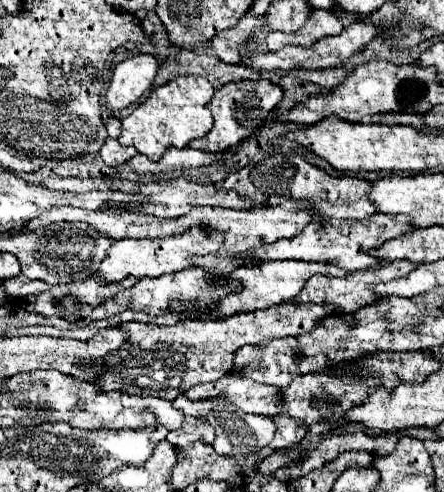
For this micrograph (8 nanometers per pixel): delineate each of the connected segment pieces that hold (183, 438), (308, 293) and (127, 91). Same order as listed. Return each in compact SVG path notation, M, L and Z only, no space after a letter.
M187 417L187 421L183 423L183 427L179 431L171 431L171 435L167 435L167 441L173 443L175 447L191 447L195 441L201 441L211 445L215 439L213 427L205 421L197 421L193 417Z
M395 261L395 263L389 263L385 265L385 269L375 269L375 271L355 271L351 273L349 277L313 277L309 281L309 285L305 287L303 295L295 299L295 303L333 303L337 309L341 309L343 313L355 313L357 309L365 307L365 305L373 305L381 299L379 293L375 293L371 287L377 285L377 283L385 283L385 281L391 281L391 279L399 279L399 277L407 277L413 269L417 269L419 263L413 263L413 261Z
M137 55L121 61L115 67L109 89L105 93L107 111L115 113L135 105L141 95L153 87L157 69L157 61L151 55Z

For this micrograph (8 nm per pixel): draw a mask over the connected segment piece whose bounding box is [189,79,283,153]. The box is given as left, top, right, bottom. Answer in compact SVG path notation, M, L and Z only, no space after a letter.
M259 79L259 81L235 81L235 83L227 83L221 89L215 91L211 103L209 103L209 111L213 115L213 129L197 141L191 141L189 147L191 149L201 149L201 151L209 151L209 153L223 153L235 145L239 145L243 139L251 137L265 121L265 117L281 103L283 99L283 89L271 81Z

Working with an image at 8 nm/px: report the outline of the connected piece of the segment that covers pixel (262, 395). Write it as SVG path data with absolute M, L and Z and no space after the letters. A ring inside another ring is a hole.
M225 375L221 381L215 383L205 383L205 385L195 385L193 389L187 391L187 397L193 401L201 401L205 397L217 397L225 395L231 397L237 407L245 409L245 413L255 413L255 415L281 415L283 413L283 391L275 385L261 385L255 383L249 377L237 377L237 375Z

